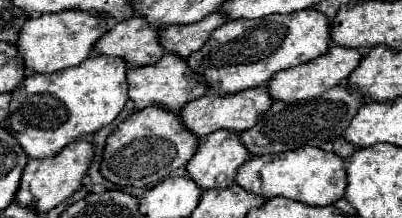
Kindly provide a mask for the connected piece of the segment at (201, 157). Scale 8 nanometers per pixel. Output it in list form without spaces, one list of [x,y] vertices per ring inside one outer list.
[[[215,131],[201,139],[197,153],[187,163],[187,173],[203,189],[219,189],[235,185],[237,169],[249,161],[251,153],[243,147],[239,133]]]

